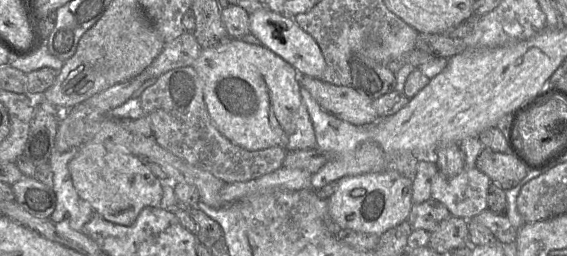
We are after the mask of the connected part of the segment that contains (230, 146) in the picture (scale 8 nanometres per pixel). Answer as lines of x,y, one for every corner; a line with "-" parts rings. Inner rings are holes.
192,66
175,68
158,77
154,84
141,93
140,101
143,117
150,122
153,137
160,146
191,165
211,173
225,183
247,182
274,172
282,166
288,152
279,146
249,151
223,136
209,116
204,102
202,81

